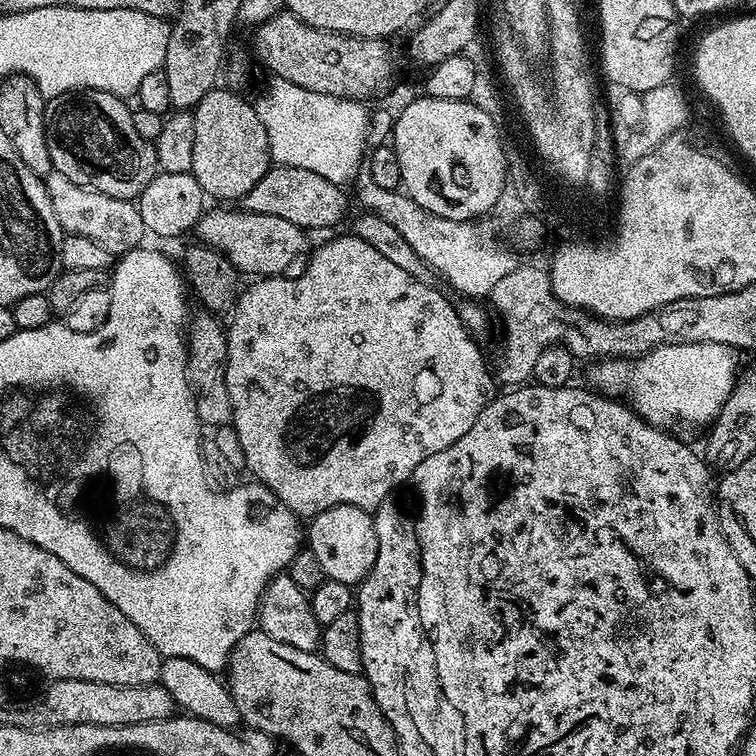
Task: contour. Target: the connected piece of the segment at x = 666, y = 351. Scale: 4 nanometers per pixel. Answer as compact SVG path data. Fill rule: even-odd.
M702 342L701 344L662 344L658 348L645 352L643 356L637 356L631 360L628 358L608 358L592 372L592 380L595 387L601 393L612 398L623 397L625 392L627 403L632 411L636 412L648 424L671 432L677 440L692 442L692 439L703 433L713 423L713 420L723 408L738 379L736 370L737 349L725 344L714 342Z

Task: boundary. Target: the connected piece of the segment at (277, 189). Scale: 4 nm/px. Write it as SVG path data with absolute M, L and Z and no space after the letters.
M273 166L261 178L258 186L244 195L243 211L254 214L274 214L274 218L286 218L294 226L305 230L311 228L332 228L344 220L348 212L348 196L339 184L314 174L314 170Z

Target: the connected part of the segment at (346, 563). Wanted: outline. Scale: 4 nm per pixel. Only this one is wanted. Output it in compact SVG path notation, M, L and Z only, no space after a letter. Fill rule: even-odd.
M334 506L317 511L316 516L306 528L306 544L322 562L322 570L329 581L338 584L359 585L368 575L378 558L378 534L373 513L367 508L350 506Z

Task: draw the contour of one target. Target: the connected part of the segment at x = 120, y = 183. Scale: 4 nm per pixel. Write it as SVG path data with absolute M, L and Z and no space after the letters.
M93 88L64 92L45 103L44 133L55 171L83 188L135 201L156 177L156 149L153 141L135 132L133 109L124 104L121 97Z

